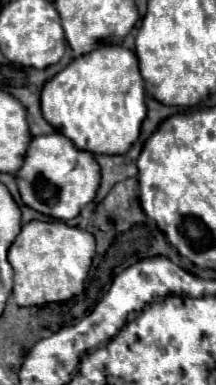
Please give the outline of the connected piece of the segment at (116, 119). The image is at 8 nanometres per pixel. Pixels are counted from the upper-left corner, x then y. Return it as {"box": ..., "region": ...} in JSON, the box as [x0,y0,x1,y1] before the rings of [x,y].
{"box":[40,41,146,155],"region":[[[100,41],[94,51],[72,59],[68,67],[64,67],[58,75],[46,81],[40,95],[42,115],[58,133],[68,137],[82,151],[104,153],[104,155],[122,155],[138,139],[140,125],[146,117],[144,99],[146,99],[146,91],[144,91],[144,81],[138,69],[136,53],[126,49],[124,45],[114,45],[106,41]]]}

